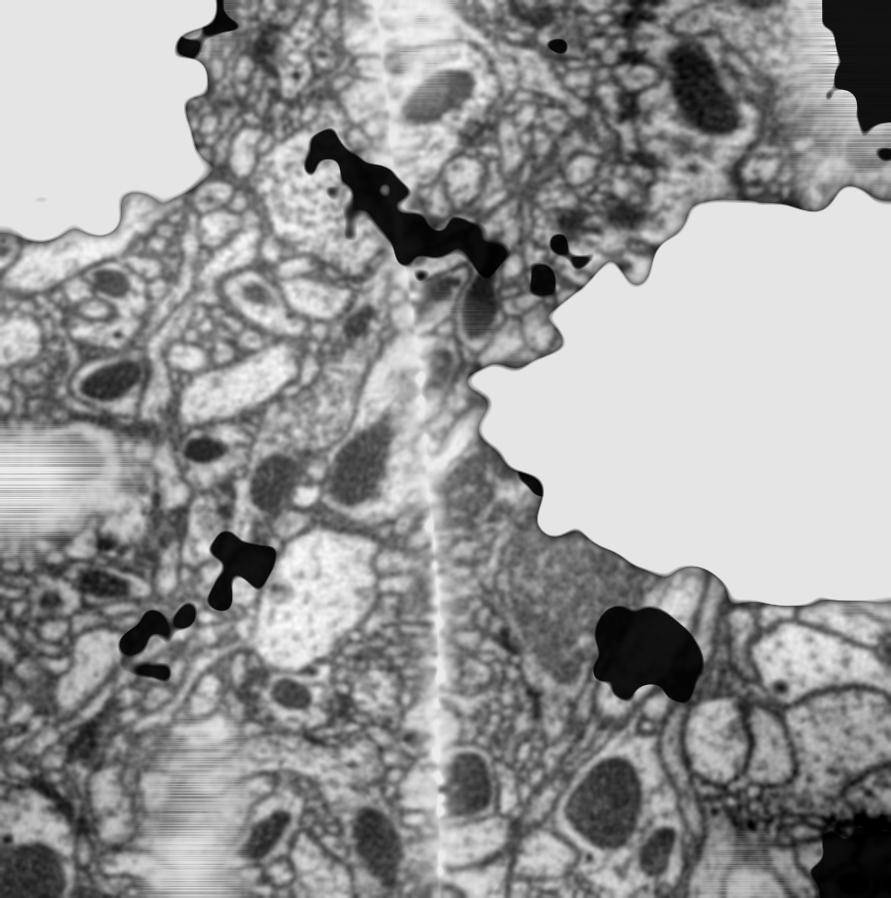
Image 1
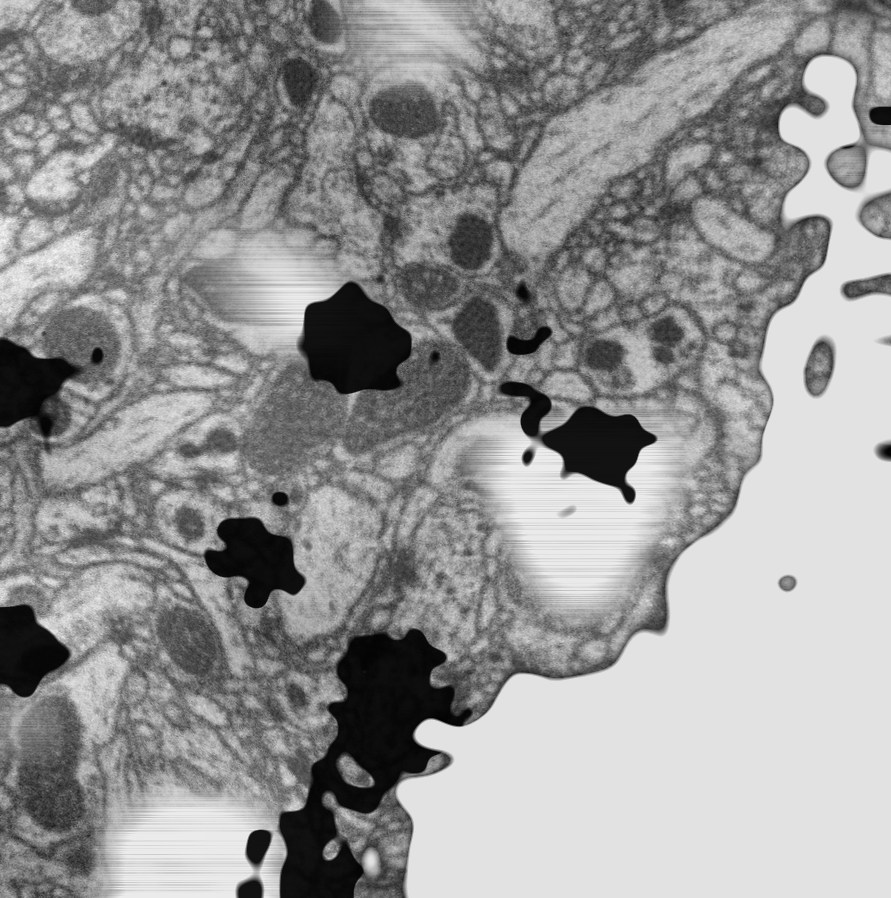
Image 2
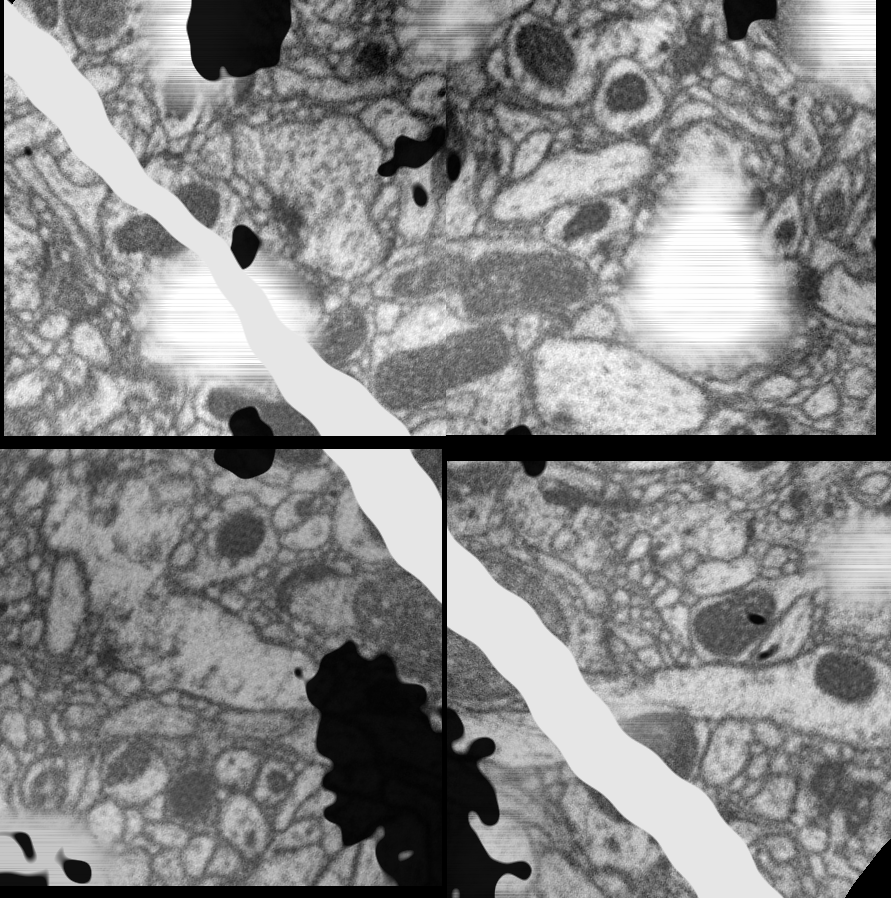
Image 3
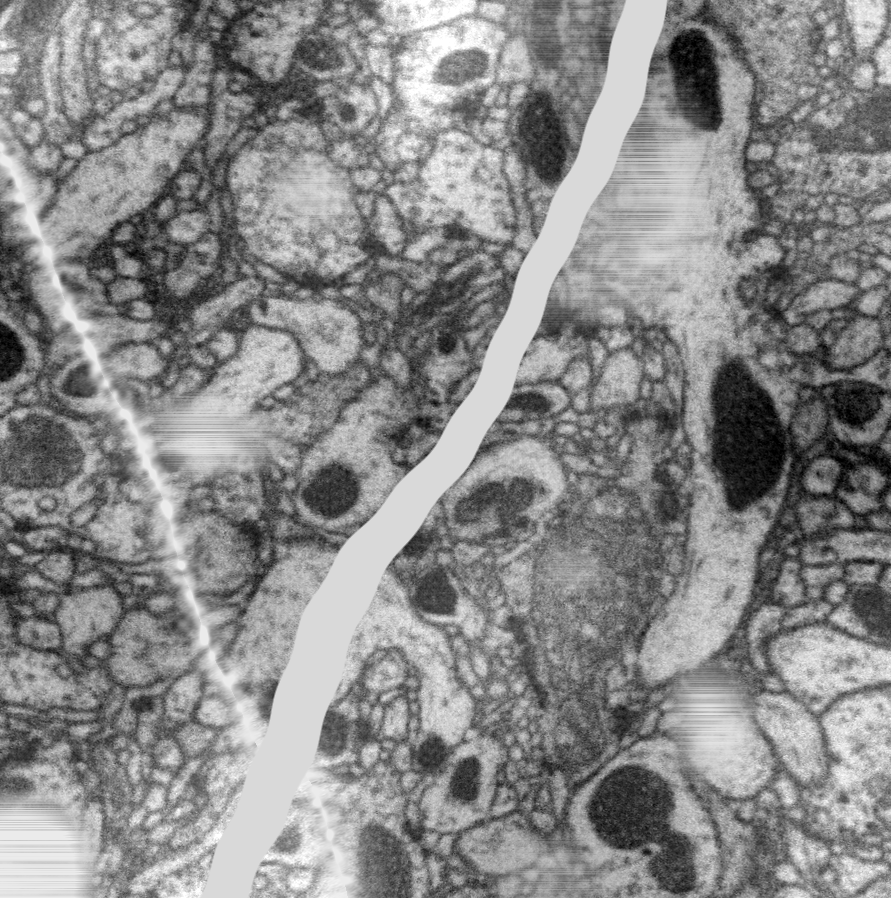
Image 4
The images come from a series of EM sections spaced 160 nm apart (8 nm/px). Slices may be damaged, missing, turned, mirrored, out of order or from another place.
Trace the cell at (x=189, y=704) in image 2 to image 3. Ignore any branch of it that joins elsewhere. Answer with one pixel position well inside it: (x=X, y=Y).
(x=823, y=402)

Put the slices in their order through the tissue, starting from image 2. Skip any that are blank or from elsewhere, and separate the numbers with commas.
2, 3, 1, 4

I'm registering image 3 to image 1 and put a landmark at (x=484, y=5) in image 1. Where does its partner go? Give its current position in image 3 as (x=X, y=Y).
(x=41, y=216)

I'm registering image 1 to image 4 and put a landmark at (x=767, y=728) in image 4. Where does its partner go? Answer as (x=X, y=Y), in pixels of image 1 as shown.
(x=731, y=713)

